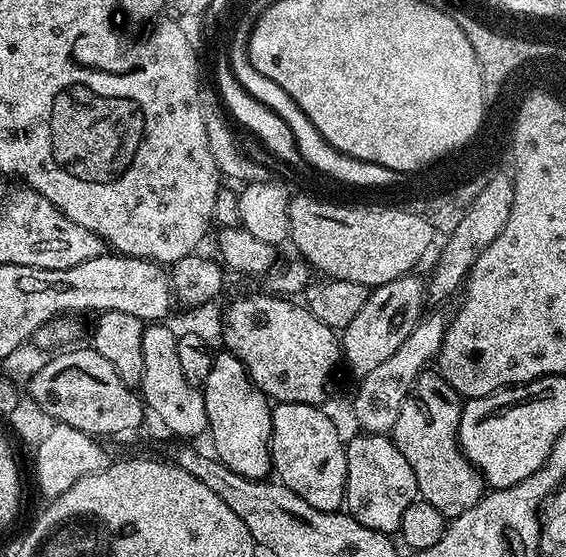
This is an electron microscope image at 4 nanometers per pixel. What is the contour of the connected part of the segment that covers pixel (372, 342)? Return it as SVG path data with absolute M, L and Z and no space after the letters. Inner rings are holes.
M407 275L392 283L384 283L370 289L368 303L360 310L360 315L348 323L348 327L340 333L340 353L344 365L355 373L355 378L362 378L373 371L384 359L389 359L396 352L396 347L412 335L412 331L424 316L422 304L427 304L426 287L423 278L418 275Z

